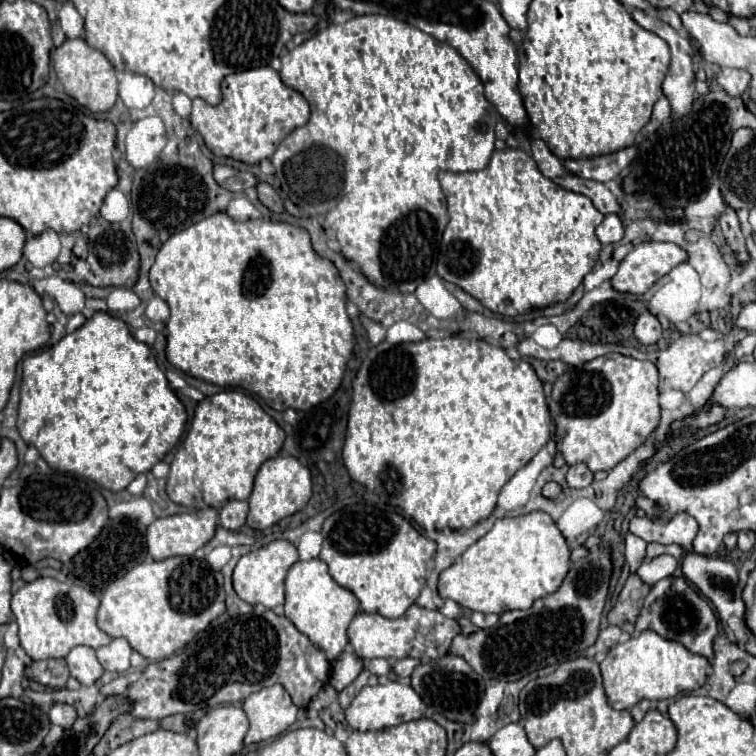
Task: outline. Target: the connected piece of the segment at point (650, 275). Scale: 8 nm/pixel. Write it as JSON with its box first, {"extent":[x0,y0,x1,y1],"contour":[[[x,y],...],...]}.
{"extent":[611,242,685,294],"contour":[[[641,242],[619,262],[611,286],[617,292],[643,294],[681,262],[685,262],[685,252],[677,244]]]}

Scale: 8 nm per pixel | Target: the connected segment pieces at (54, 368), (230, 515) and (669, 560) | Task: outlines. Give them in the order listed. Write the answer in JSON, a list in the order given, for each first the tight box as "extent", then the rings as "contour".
[{"extent":[17,312,187,492],"contour":[[[97,312],[93,318],[89,318],[81,328],[77,328],[75,332],[63,336],[55,346],[53,346],[53,356],[51,352],[39,352],[39,354],[31,354],[23,360],[23,384],[21,384],[21,404],[19,404],[19,418],[17,418],[17,428],[23,436],[23,440],[31,446],[35,446],[39,450],[39,454],[45,458],[45,462],[55,468],[55,470],[63,470],[63,472],[73,472],[79,476],[85,476],[93,482],[97,482],[99,486],[119,492],[125,490],[127,484],[141,472],[149,472],[159,460],[163,460],[163,456],[179,442],[183,430],[185,430],[185,422],[187,422],[187,412],[185,406],[181,404],[181,400],[177,398],[177,394],[173,392],[173,388],[169,388],[169,382],[165,378],[165,374],[159,370],[155,356],[151,354],[151,348],[143,342],[137,342],[131,332],[129,326],[121,320],[111,316],[109,312]]]},{"extent":[219,500,249,530],"contour":[[[229,500],[221,510],[219,510],[219,524],[225,530],[239,530],[245,524],[249,506],[247,502],[241,500]]]},{"extent":[635,554,677,586],"contour":[[[663,554],[657,558],[645,558],[635,574],[641,578],[641,582],[653,586],[655,582],[671,576],[675,572],[675,568],[677,568],[677,560],[673,556]]]}]

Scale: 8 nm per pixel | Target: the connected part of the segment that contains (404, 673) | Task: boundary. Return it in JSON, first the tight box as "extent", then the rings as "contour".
{"extent":[393,658,419,680],"contour":[[[403,658],[403,660],[397,660],[393,664],[393,672],[401,678],[401,680],[407,680],[411,676],[411,672],[415,670],[415,666],[419,664],[419,660],[415,658]]]}

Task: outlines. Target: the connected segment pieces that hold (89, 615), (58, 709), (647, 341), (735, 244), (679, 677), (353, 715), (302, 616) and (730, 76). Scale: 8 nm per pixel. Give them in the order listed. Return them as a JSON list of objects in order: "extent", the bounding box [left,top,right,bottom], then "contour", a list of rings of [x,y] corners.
[{"extent":[11,578,111,660],"contour":[[[37,578],[17,590],[11,600],[11,610],[19,624],[19,640],[31,660],[65,658],[69,650],[79,644],[91,648],[109,644],[111,636],[97,626],[97,608],[99,598],[91,590],[75,584],[63,584],[55,578]]]},{"extent":[49,704,77,730],"contour":[[[55,704],[49,712],[49,720],[51,720],[51,724],[57,724],[63,730],[69,730],[73,726],[73,722],[77,720],[77,712],[69,704]]]},{"extent":[635,312,661,346],"contour":[[[643,312],[637,318],[637,322],[635,322],[635,338],[643,346],[655,344],[661,338],[661,324],[659,324],[659,320],[653,314]]]},{"extent":[719,204,749,262],"contour":[[[725,204],[725,214],[719,216],[719,226],[723,230],[723,236],[727,238],[727,244],[729,248],[737,254],[737,260],[739,262],[747,262],[749,260],[749,252],[745,248],[745,238],[743,238],[743,232],[741,232],[741,224],[737,220],[737,214],[731,206]]]},{"extent":[601,630,709,710],"contour":[[[645,630],[637,638],[629,638],[623,644],[617,644],[609,650],[601,662],[603,686],[609,698],[609,704],[615,710],[629,710],[639,700],[665,700],[675,698],[679,692],[699,690],[707,680],[709,660],[689,652],[683,644],[675,640],[661,638],[653,630]]]},{"extent":[345,680,427,730],"contour":[[[395,680],[385,686],[381,686],[381,684],[365,686],[355,696],[351,706],[345,710],[345,718],[353,730],[383,730],[383,728],[397,726],[397,724],[403,724],[409,720],[419,720],[425,716],[425,710],[427,710],[427,704],[421,700],[421,696],[411,686]]]},{"extent":[285,558,359,662],"contour":[[[319,558],[307,560],[307,562],[295,562],[289,568],[289,574],[285,578],[285,616],[295,624],[299,632],[303,632],[319,650],[325,652],[329,662],[337,660],[347,640],[347,628],[353,620],[353,616],[359,610],[357,596],[339,586],[327,572],[327,564]]]},{"extent":[717,68,751,96],"contour":[[[723,68],[717,76],[719,86],[723,86],[723,90],[729,96],[741,96],[751,82],[751,74],[747,70],[733,70],[733,68]]]}]

